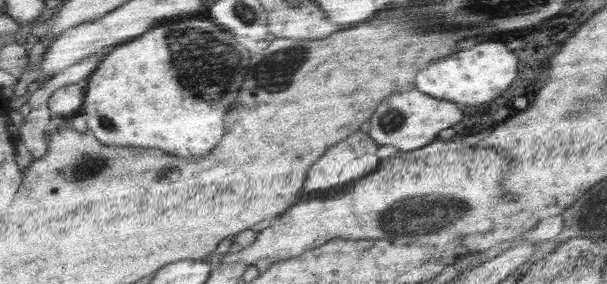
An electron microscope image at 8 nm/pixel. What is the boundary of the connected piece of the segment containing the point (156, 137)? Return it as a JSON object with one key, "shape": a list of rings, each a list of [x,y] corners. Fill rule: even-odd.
{"shape":[[[208,16],[205,19],[185,19],[185,21],[179,21],[179,23],[171,23],[171,25],[161,25],[161,27],[149,29],[143,35],[135,37],[133,41],[129,41],[125,45],[119,45],[117,49],[110,50],[105,59],[99,62],[99,65],[97,65],[96,69],[87,79],[83,105],[81,105],[81,108],[76,113],[85,115],[89,131],[101,143],[105,143],[105,145],[123,145],[123,147],[127,147],[127,145],[133,145],[133,147],[153,147],[157,151],[175,155],[179,159],[199,159],[199,157],[205,157],[213,147],[219,145],[219,141],[225,135],[225,123],[223,123],[223,119],[225,119],[229,107],[237,101],[237,93],[239,93],[239,89],[241,89],[241,85],[245,81],[245,75],[247,75],[251,53],[233,39],[235,35],[232,32],[229,30],[223,31],[224,27],[215,25],[215,22]],[[199,37],[207,37],[203,41],[203,45],[199,43]]]}

